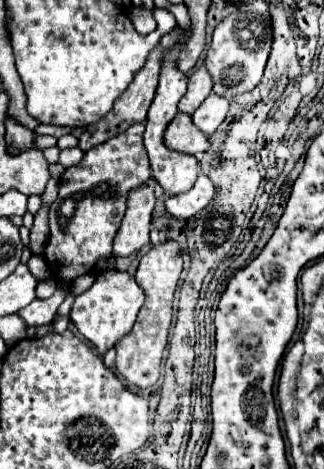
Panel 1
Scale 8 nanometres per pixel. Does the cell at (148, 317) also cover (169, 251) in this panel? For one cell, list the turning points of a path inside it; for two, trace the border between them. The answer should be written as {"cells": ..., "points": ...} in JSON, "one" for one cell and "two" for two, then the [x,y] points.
{"cells":"one","points":[[159,285]]}

